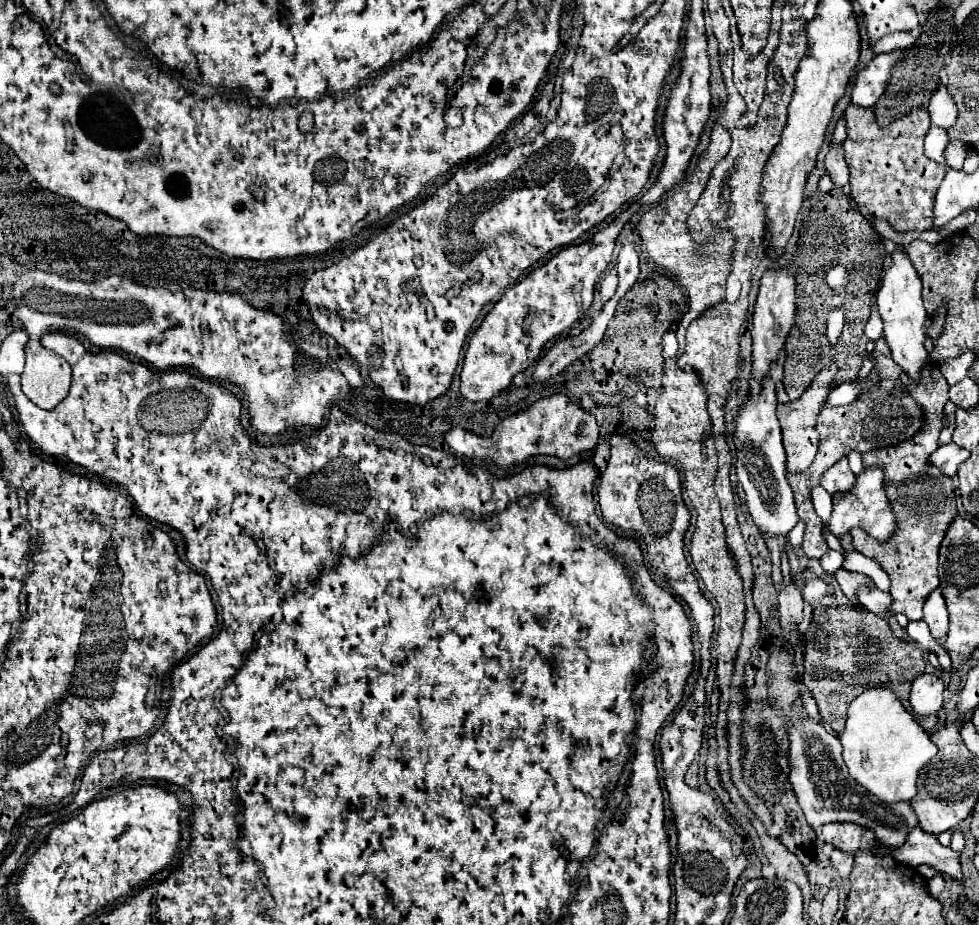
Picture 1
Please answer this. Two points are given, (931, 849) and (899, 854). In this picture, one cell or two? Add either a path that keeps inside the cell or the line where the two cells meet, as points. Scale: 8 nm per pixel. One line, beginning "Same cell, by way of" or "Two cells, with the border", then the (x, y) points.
Same cell, by way of (915, 853)

